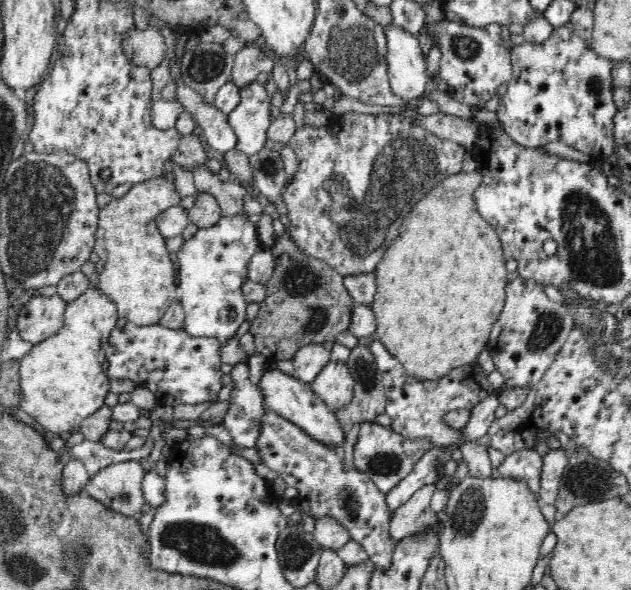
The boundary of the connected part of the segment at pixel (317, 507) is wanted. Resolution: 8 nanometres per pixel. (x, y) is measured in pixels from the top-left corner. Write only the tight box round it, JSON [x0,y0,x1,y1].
[255,407,394,570]

